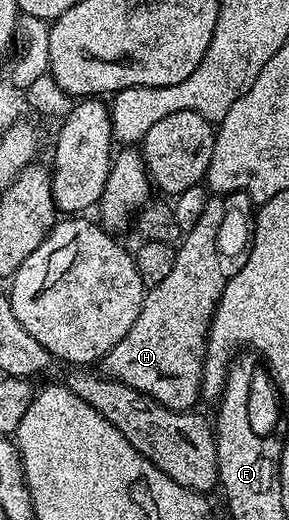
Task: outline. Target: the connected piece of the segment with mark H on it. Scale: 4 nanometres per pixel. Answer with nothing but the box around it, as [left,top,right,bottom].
[100,196,227,411]

